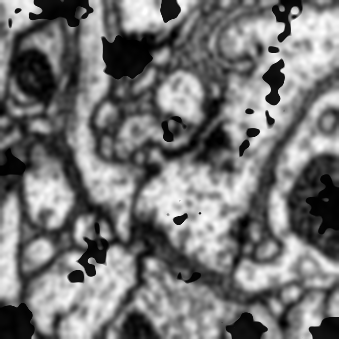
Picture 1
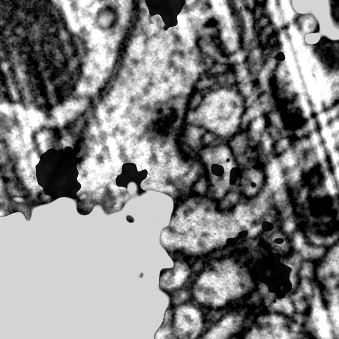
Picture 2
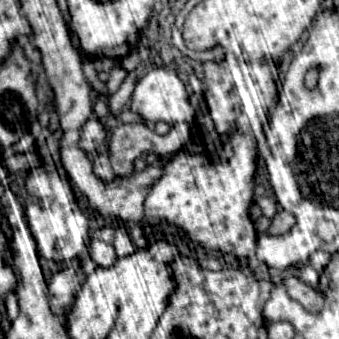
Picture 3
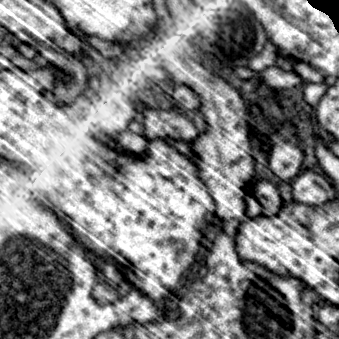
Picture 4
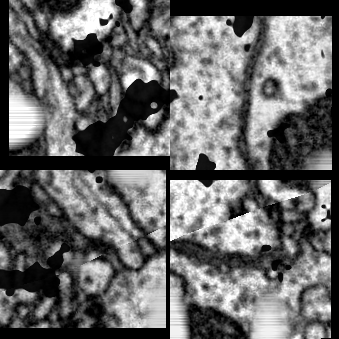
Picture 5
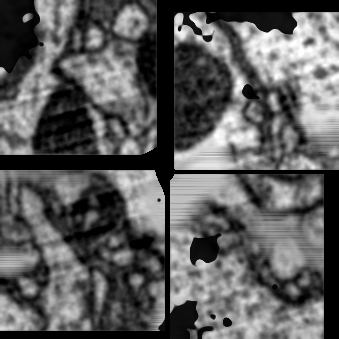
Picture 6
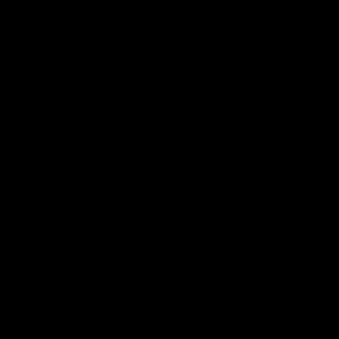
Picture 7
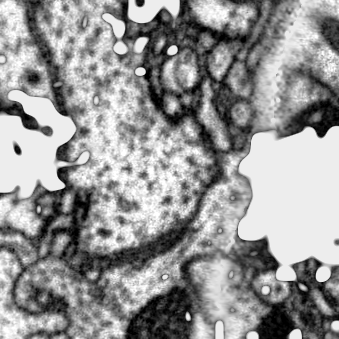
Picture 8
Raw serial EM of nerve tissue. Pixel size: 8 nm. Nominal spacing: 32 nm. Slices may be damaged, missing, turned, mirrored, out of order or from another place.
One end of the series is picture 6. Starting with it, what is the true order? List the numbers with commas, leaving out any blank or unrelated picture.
6, 8, 5, 4, 2, 1, 3

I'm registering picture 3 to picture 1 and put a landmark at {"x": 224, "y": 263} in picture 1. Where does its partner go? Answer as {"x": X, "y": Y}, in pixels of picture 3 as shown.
{"x": 246, "y": 246}

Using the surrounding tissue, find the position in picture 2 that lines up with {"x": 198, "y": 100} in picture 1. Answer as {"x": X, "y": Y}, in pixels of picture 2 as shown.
{"x": 205, "y": 104}

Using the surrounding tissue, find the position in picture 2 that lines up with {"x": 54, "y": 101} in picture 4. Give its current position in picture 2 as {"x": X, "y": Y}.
{"x": 203, "y": 35}

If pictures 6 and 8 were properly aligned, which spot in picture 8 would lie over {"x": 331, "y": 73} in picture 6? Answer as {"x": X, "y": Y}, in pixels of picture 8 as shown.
{"x": 130, "y": 207}

